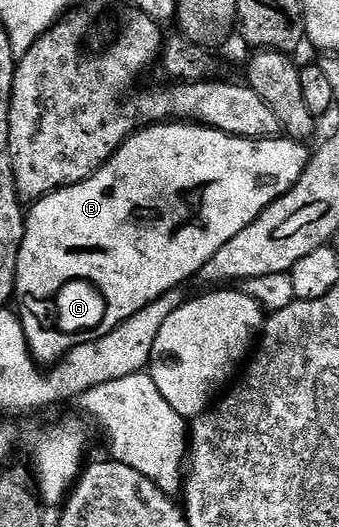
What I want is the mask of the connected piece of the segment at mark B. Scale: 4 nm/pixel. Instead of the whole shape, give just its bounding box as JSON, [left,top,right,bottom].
[16,121,311,329]

